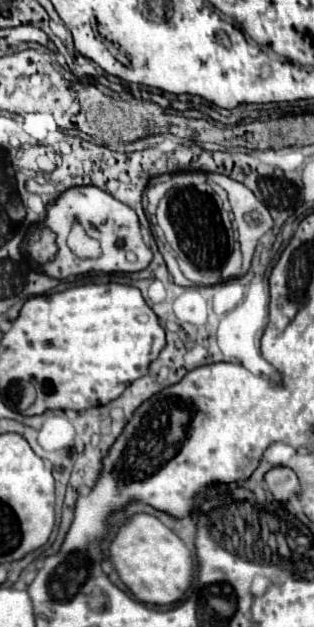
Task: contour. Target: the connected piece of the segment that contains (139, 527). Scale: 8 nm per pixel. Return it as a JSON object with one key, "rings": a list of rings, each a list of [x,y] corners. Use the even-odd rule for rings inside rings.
{"rings":[[[134,515],[126,525],[122,525],[120,533],[110,545],[112,563],[124,581],[124,585],[136,595],[138,601],[150,605],[172,605],[182,599],[184,591],[192,583],[194,561],[190,549],[184,541],[162,525],[154,515]]]}

